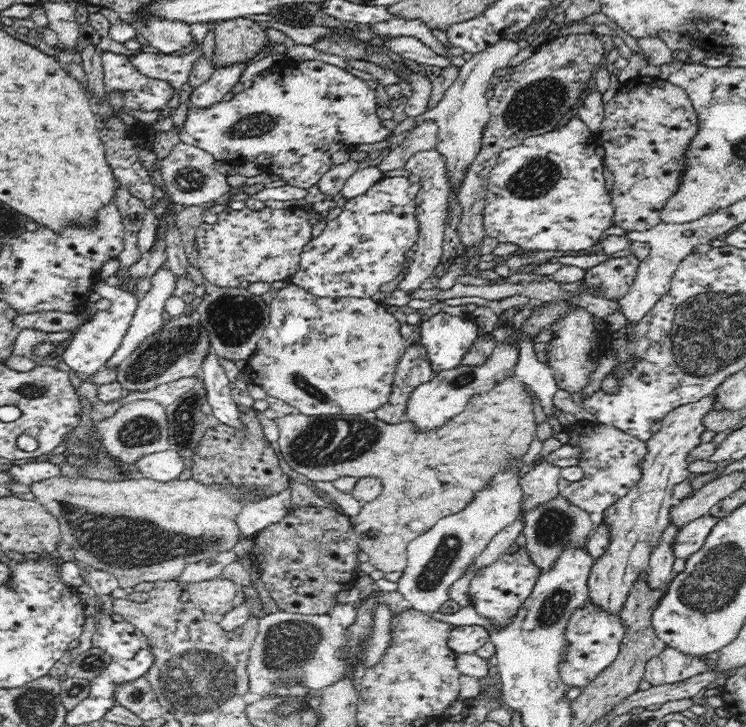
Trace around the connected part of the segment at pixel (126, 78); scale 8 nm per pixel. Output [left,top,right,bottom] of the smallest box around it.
[103,51,175,110]

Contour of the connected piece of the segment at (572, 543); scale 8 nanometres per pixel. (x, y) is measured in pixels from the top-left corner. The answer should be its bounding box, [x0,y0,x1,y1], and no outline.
[521,494,594,572]

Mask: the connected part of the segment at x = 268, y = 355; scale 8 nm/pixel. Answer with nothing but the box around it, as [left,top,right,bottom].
[244,283,409,416]

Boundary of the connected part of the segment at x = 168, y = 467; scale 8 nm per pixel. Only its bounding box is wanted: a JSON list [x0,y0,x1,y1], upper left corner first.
[136,449,185,482]

